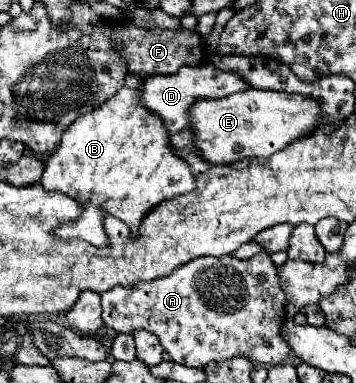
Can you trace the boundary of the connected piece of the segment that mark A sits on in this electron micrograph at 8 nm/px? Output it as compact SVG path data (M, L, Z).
M234 255L222 257L198 257L180 265L174 273L140 281L132 287L114 287L102 293L102 319L116 333L132 333L146 329L158 335L162 347L170 353L172 361L186 367L206 367L212 361L224 361L230 357L246 357L254 363L280 365L288 359L288 343L280 335L280 327L286 317L286 295L280 289L276 265L268 255L254 255L250 259L238 259Z

